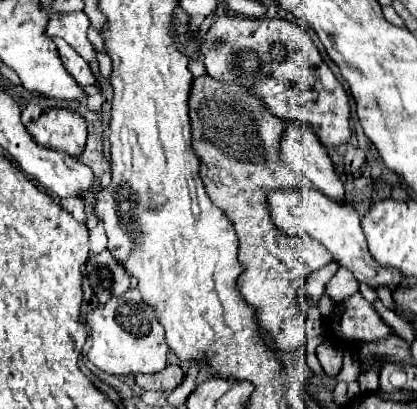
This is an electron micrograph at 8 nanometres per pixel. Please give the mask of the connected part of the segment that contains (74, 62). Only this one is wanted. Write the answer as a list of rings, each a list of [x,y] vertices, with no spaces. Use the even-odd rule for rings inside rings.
[[[54,37],[53,41],[57,46],[64,67],[75,78],[75,82],[81,86],[93,84],[95,78],[87,78],[89,76],[88,63],[65,40]]]

